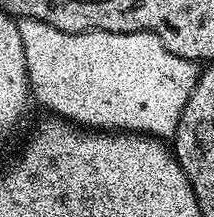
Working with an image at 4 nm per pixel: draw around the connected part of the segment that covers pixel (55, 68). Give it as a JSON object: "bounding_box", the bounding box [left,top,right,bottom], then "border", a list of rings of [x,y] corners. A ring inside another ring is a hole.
{"bounding_box":[18,19,198,141],"border":[[[20,19],[18,22],[18,34],[22,36],[22,50],[26,53],[26,73],[28,74],[31,98],[35,102],[37,99],[48,110],[45,112],[67,119],[68,122],[76,124],[77,127],[90,131],[146,135],[161,141],[171,140],[175,136],[178,129],[178,121],[182,117],[182,109],[186,109],[186,101],[190,101],[190,93],[196,84],[198,67],[193,60],[183,59],[174,53],[170,53],[170,49],[166,49],[166,45],[162,45],[162,41],[156,35],[152,35],[148,31],[135,31],[134,33],[86,31],[83,35],[71,35],[62,29],[54,29],[54,25],[46,25],[46,21],[38,21],[37,19]]]}

